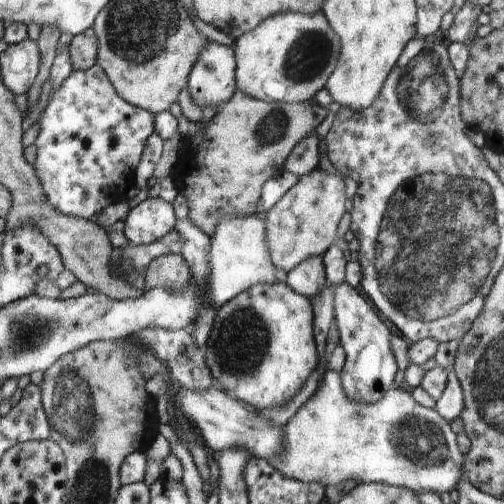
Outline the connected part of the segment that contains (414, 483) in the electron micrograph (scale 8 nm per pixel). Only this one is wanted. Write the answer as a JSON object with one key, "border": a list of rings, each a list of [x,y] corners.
{"border":[[[326,368],[320,377],[316,392],[298,409],[298,412],[283,426],[283,452],[276,453],[274,457],[268,457],[267,461],[286,478],[296,479],[303,483],[320,483],[323,487],[331,484],[340,484],[344,481],[354,481],[357,483],[384,483],[387,485],[396,485],[406,487],[412,492],[423,493],[424,491],[432,491],[441,494],[442,492],[450,492],[451,489],[457,490],[459,480],[463,478],[463,460],[464,455],[458,450],[456,443],[456,433],[452,431],[450,423],[438,414],[434,408],[428,408],[416,403],[412,394],[406,390],[401,390],[398,386],[390,387],[379,401],[375,403],[361,403],[350,400],[343,391],[341,378],[337,372],[330,368]]]}

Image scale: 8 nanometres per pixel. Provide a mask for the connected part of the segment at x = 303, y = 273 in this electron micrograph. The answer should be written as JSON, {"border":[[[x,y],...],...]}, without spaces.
{"border":[[[317,256],[303,260],[287,272],[285,283],[298,294],[309,299],[316,296],[319,288],[326,283],[323,257]]]}

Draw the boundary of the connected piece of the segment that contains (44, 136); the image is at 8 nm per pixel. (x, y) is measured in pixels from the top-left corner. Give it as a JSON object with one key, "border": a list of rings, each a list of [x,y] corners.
{"border":[[[98,63],[91,66],[88,70],[73,70],[63,84],[50,94],[48,104],[46,104],[46,107],[41,112],[40,119],[36,122],[38,125],[38,136],[36,136],[33,145],[37,151],[33,166],[35,167],[35,173],[40,181],[47,204],[53,206],[59,213],[70,215],[74,218],[82,217],[89,221],[99,222],[98,216],[100,216],[104,208],[110,204],[120,202],[134,191],[136,173],[139,162],[143,158],[142,150],[145,149],[144,146],[147,146],[147,138],[155,131],[154,117],[151,112],[137,106],[132,106],[131,103],[120,98],[113,84],[108,80],[104,69]]]}

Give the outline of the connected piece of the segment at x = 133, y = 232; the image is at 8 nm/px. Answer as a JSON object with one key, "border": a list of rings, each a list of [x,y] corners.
{"border":[[[148,197],[129,210],[124,234],[133,245],[147,245],[163,239],[176,221],[172,204],[160,197]]]}

